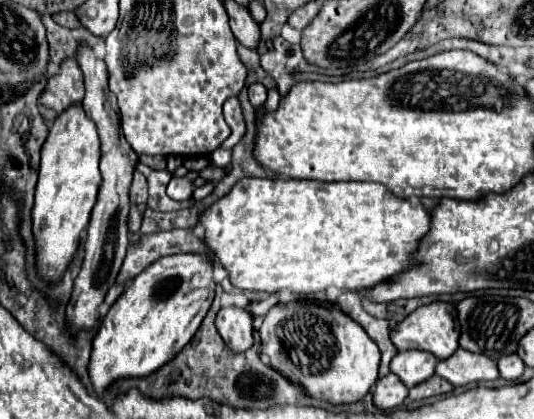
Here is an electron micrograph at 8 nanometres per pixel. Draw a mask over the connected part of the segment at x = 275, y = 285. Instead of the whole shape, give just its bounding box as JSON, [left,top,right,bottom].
[201,179,429,293]

